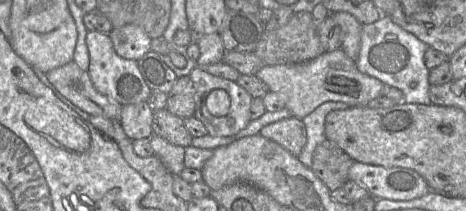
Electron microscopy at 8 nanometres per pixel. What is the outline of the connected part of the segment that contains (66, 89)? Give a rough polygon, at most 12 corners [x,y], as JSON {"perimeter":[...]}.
{"perimeter":[[72,60],[45,73],[89,115],[120,122],[122,106]]}

